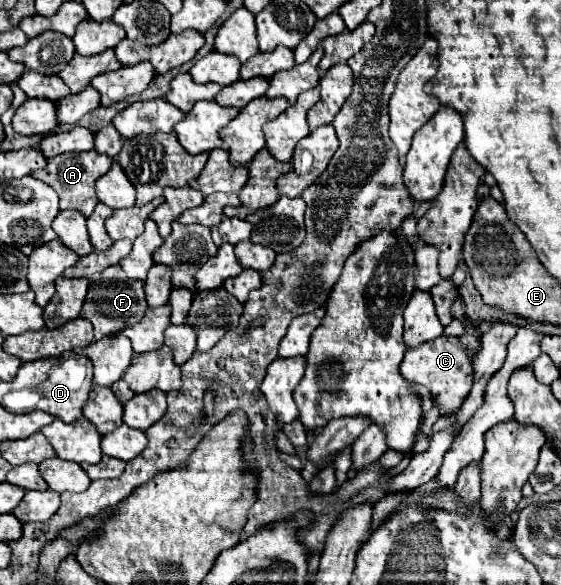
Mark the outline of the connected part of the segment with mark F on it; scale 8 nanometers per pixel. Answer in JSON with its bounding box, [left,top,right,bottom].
[80,278,148,340]

